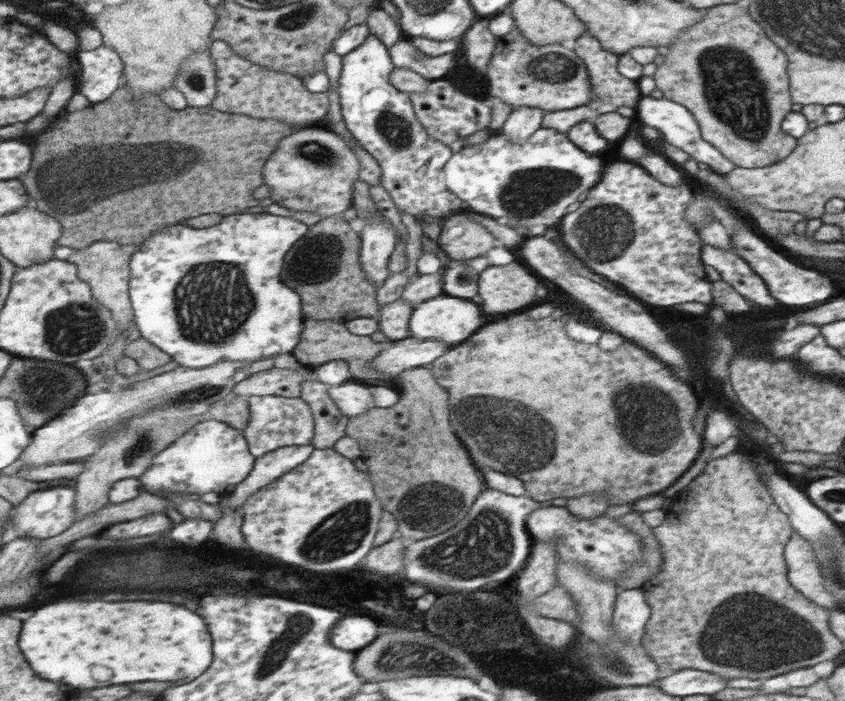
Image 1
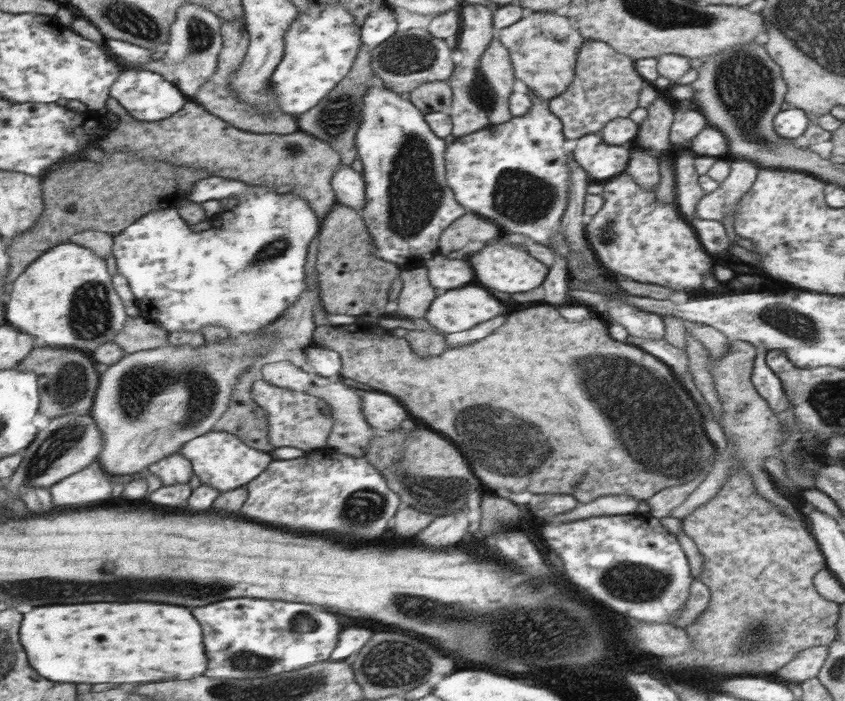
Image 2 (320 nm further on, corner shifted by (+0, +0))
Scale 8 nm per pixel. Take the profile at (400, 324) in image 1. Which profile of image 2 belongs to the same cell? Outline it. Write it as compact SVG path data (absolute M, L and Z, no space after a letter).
M422 265L403 270L398 277L402 288L397 304L392 306L391 314L398 318L423 318L431 301L436 297L427 276L427 269Z

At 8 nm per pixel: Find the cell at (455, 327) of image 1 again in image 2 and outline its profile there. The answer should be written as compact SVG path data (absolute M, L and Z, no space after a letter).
M463 286L437 295L423 318L441 332L461 332L501 312L501 304L479 286Z

